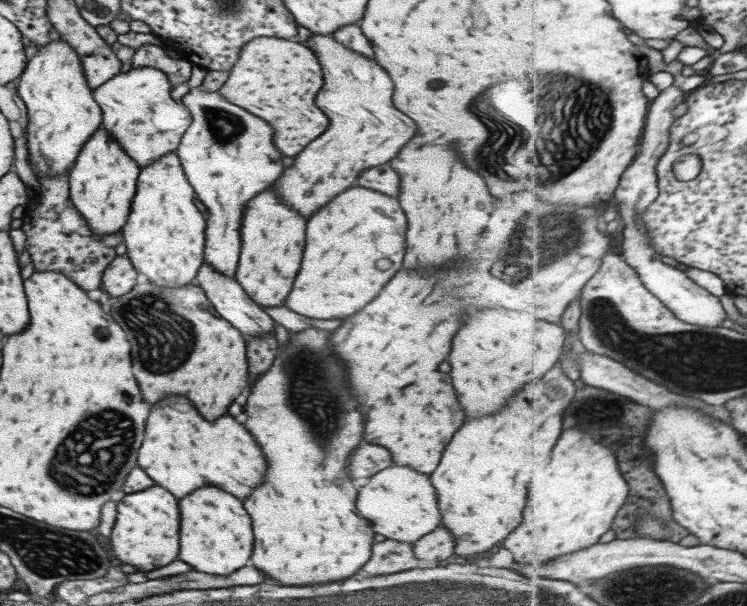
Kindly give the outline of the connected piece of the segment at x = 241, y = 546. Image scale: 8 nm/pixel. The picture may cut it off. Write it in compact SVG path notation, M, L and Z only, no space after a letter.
M204 486L189 492L177 502L179 510L179 560L186 562L193 571L212 575L228 575L241 566L249 564L252 553L253 533L251 520L239 502L232 494L218 489L216 486Z

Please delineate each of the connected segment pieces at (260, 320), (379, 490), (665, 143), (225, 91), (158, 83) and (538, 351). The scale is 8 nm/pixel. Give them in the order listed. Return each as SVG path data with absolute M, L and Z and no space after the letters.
M203 261L197 269L195 280L203 290L203 294L207 297L214 312L230 322L242 334L245 342L249 337L258 337L263 333L273 333L273 320L257 303L247 296L241 285L232 277L226 277L224 274L218 273L211 265L207 265Z
M392 464L370 476L369 482L357 491L355 508L361 518L370 522L374 533L399 542L414 543L441 522L429 475L408 466Z
M669 85L663 89L658 96L651 102L651 108L648 114L647 124L645 124L643 141L640 142L640 153L637 153L636 160L628 168L628 171L622 178L620 188L616 190L616 199L620 202L620 216L624 221L624 228L621 232L622 248L624 258L641 277L644 285L653 294L657 295L681 320L699 324L699 326L724 326L724 320L727 318L725 308L721 304L719 297L713 296L711 292L695 284L684 271L665 264L659 258L660 252L657 252L653 244L648 226L646 225L645 211L660 196L660 181L657 176L657 165L670 147L672 141L672 126L676 121L675 108L685 102L688 93L683 92L679 86Z
M253 38L251 42L247 42L241 48L239 60L229 70L229 78L223 82L219 92L231 104L263 118L267 124L271 124L275 148L285 156L295 156L327 128L327 118L313 104L313 98L315 98L317 90L321 88L321 84L323 84L321 82L321 68L319 68L311 50L307 50L301 44L281 40L281 38Z
M131 67L126 73L119 71L107 82L92 90L93 100L99 105L102 112L101 128L117 140L140 170L143 167L151 166L153 161L157 160L156 158L172 153L191 122L187 109L169 97L170 89L168 78L161 71L151 67Z
M493 308L481 310L465 322L451 342L451 382L467 418L491 414L525 382L541 380L563 357L567 331L560 323L527 318L521 312Z

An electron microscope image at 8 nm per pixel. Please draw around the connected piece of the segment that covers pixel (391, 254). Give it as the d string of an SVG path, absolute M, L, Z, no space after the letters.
M361 186L349 188L337 198L329 200L317 214L307 220L305 228L305 250L301 258L301 268L293 286L283 301L283 306L307 318L331 320L357 312L371 298L377 296L381 286L399 270L405 252L405 216L395 198L379 194L375 190L365 190Z

